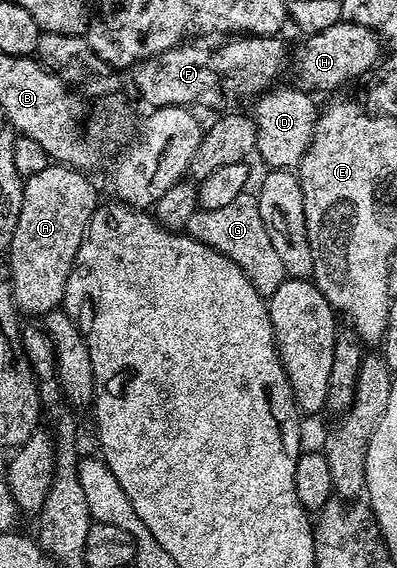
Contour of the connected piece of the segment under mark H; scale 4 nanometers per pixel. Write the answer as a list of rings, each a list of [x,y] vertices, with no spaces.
[[[337,21],[321,32],[304,37],[303,47],[295,54],[294,80],[303,90],[335,90],[350,78],[359,78],[371,65],[380,61],[381,43],[378,36],[367,26]]]

